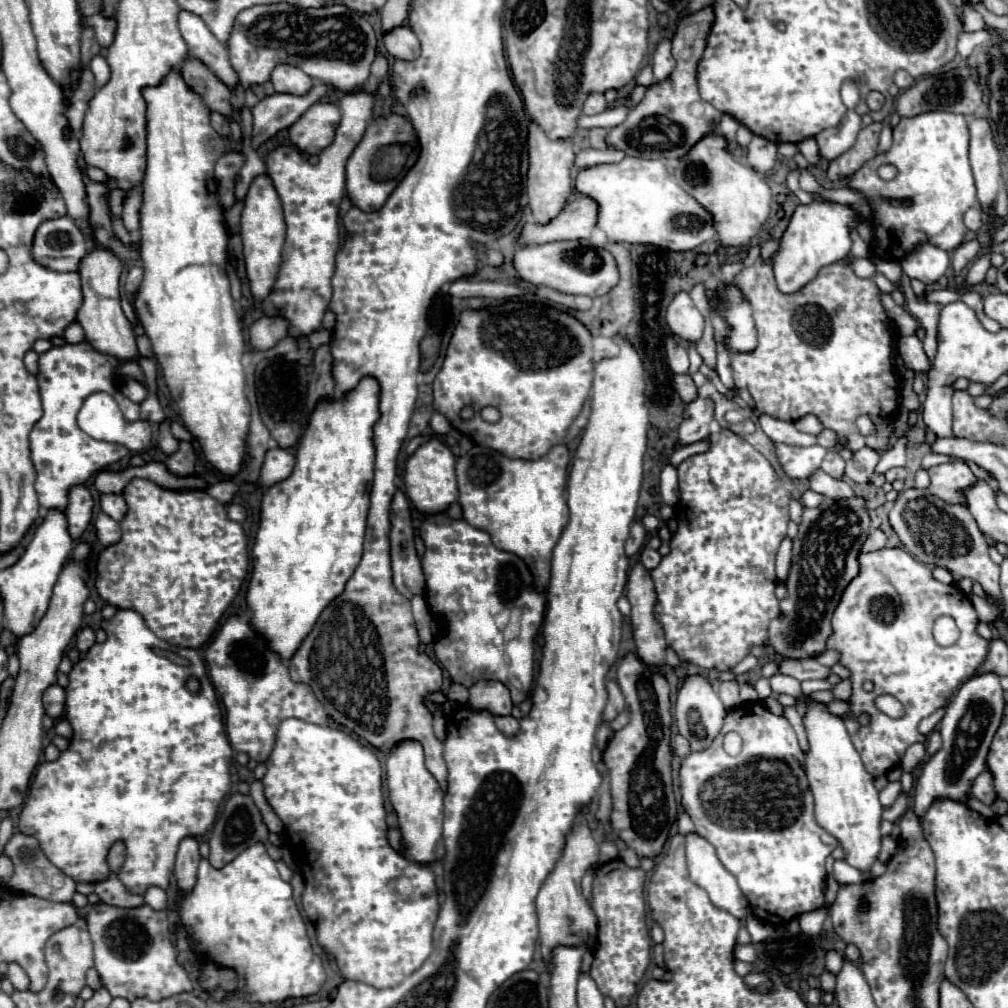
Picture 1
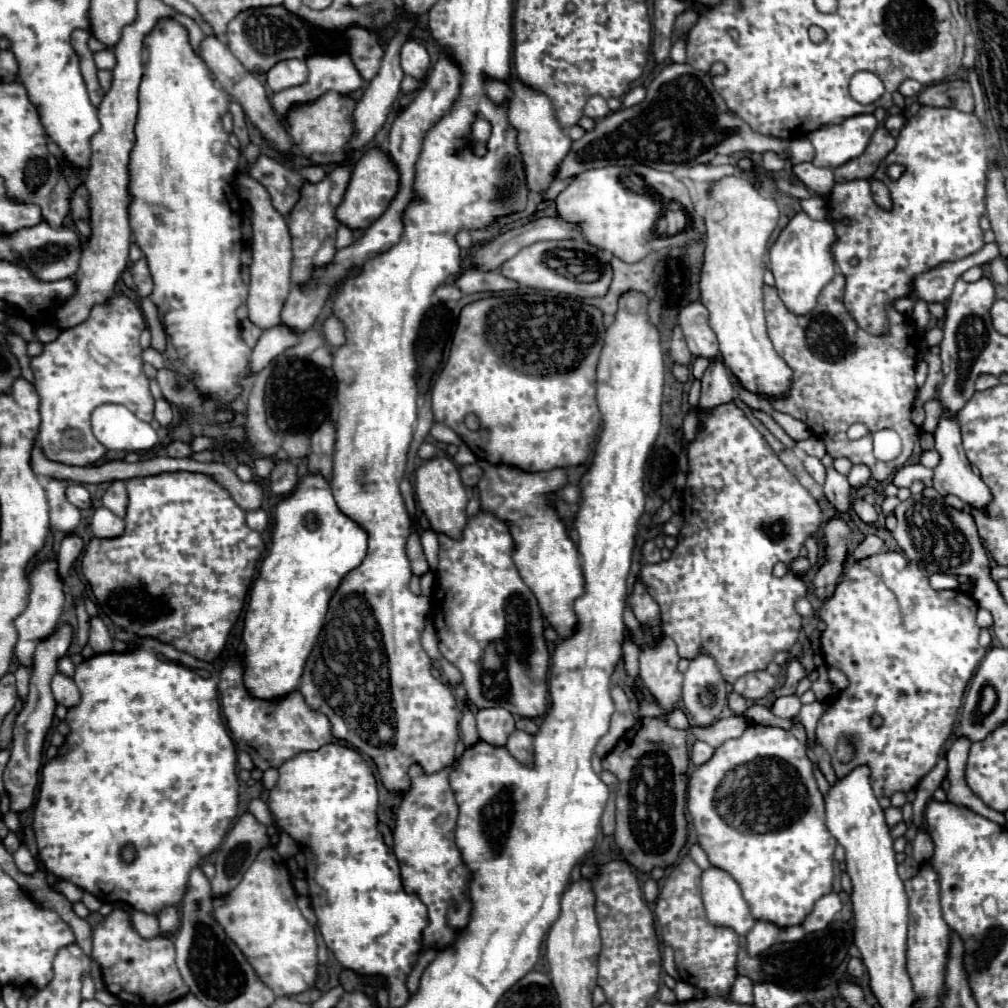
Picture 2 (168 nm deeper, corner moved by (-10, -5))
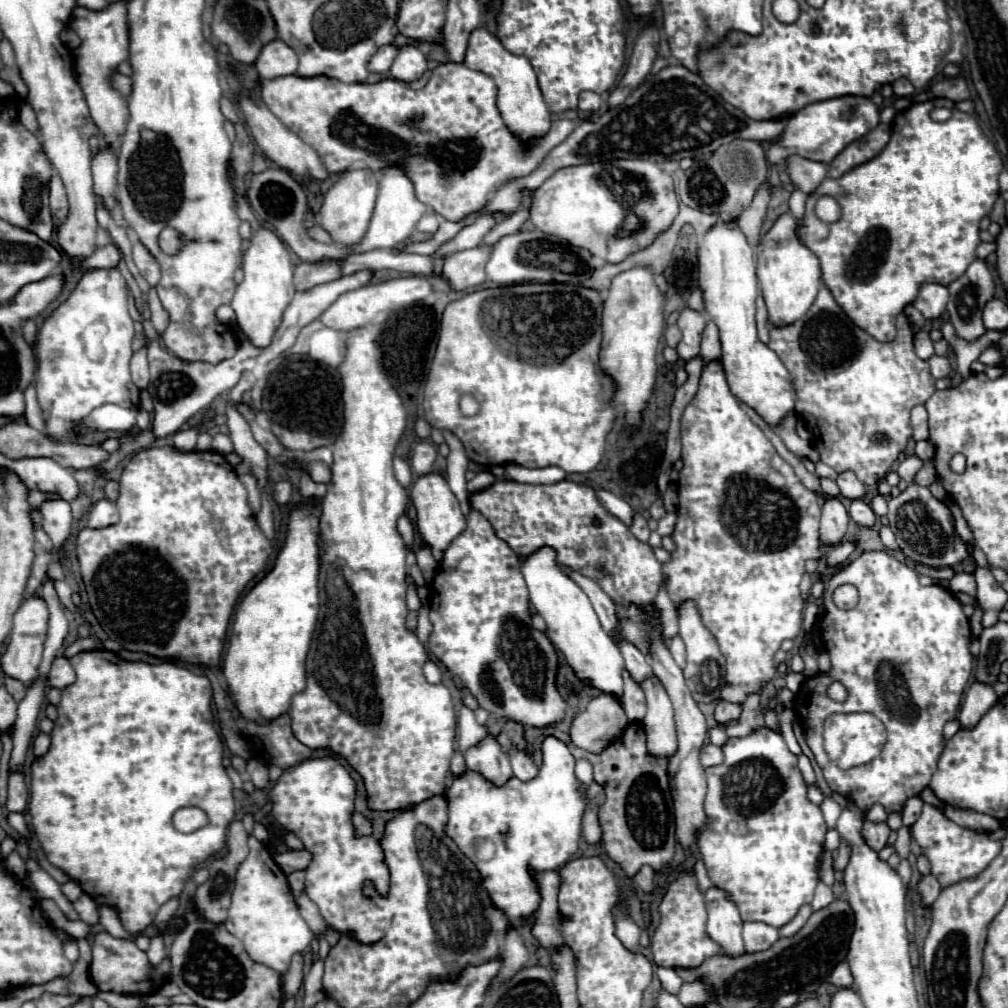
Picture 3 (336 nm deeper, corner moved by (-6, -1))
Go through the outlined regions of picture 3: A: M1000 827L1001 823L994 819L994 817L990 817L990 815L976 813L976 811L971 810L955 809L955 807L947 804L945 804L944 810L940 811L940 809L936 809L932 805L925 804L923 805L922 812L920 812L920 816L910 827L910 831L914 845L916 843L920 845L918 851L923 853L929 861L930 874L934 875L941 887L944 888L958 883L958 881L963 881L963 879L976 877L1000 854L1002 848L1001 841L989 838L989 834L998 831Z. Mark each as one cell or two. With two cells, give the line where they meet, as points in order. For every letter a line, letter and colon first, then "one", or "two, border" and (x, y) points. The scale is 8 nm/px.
A: two, border (943, 811), (960, 826), (981, 829), (988, 834)

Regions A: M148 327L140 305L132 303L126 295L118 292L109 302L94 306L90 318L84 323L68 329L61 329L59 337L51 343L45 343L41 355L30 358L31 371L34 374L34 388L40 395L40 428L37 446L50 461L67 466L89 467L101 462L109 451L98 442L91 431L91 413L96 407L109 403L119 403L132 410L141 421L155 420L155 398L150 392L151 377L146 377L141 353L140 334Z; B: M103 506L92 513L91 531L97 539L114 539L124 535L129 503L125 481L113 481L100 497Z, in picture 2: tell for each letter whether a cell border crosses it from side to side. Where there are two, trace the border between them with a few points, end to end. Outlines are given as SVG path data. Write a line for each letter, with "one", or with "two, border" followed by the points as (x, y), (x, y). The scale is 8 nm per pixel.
A: one
B: two, border (102, 506), (113, 512), (124, 518)

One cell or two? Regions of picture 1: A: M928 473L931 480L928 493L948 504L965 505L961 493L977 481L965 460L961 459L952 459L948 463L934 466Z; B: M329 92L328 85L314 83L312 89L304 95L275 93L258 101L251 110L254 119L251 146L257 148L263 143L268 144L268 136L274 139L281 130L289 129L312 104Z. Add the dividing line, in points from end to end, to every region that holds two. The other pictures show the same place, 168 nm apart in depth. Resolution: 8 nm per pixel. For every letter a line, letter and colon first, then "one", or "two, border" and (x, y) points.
A: one
B: one

